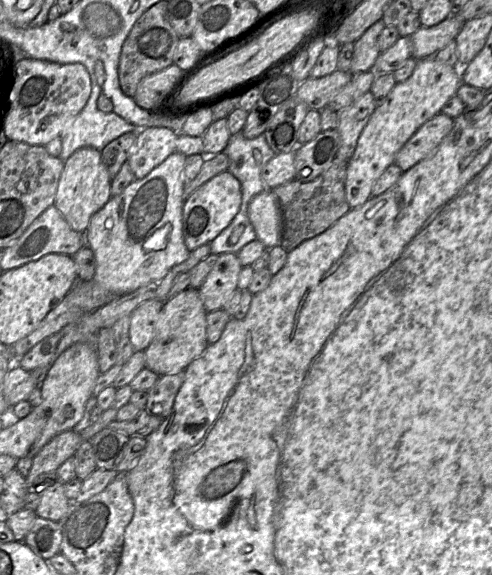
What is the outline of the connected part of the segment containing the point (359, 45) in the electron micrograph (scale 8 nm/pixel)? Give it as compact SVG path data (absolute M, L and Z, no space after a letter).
M377 21L354 43L350 68L352 74L371 71L379 56L378 37L384 27L383 21Z

